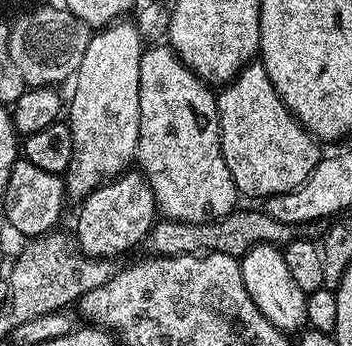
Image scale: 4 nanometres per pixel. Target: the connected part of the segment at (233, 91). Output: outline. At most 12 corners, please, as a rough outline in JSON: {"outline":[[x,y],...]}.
{"outline":[[260,63],[216,94],[242,198],[295,191],[322,146]]}

